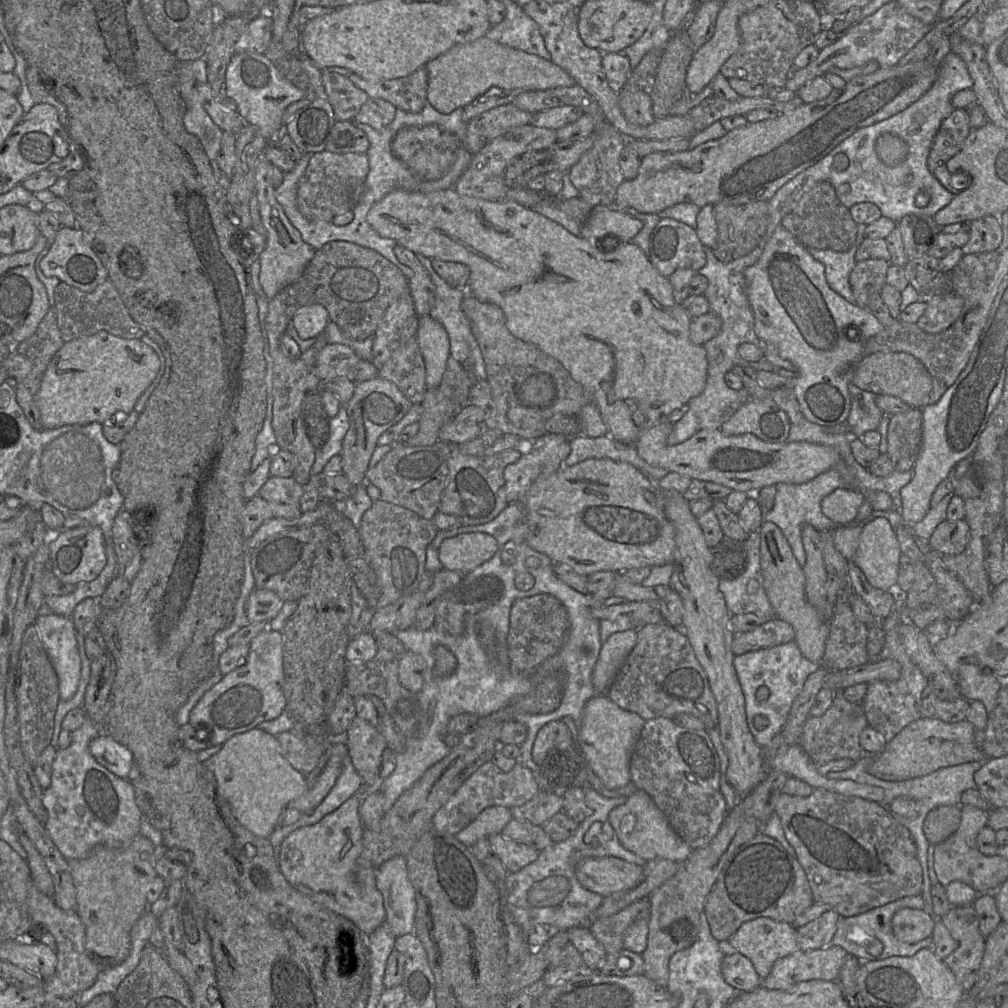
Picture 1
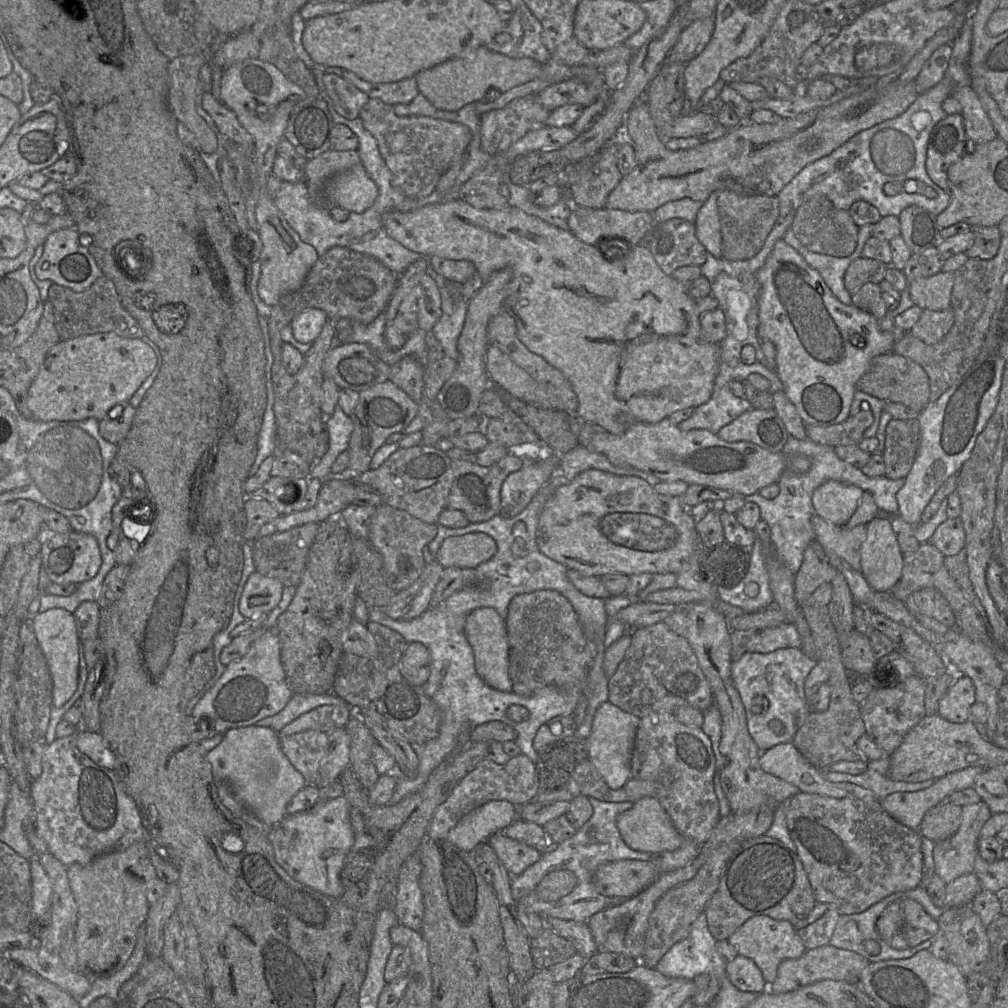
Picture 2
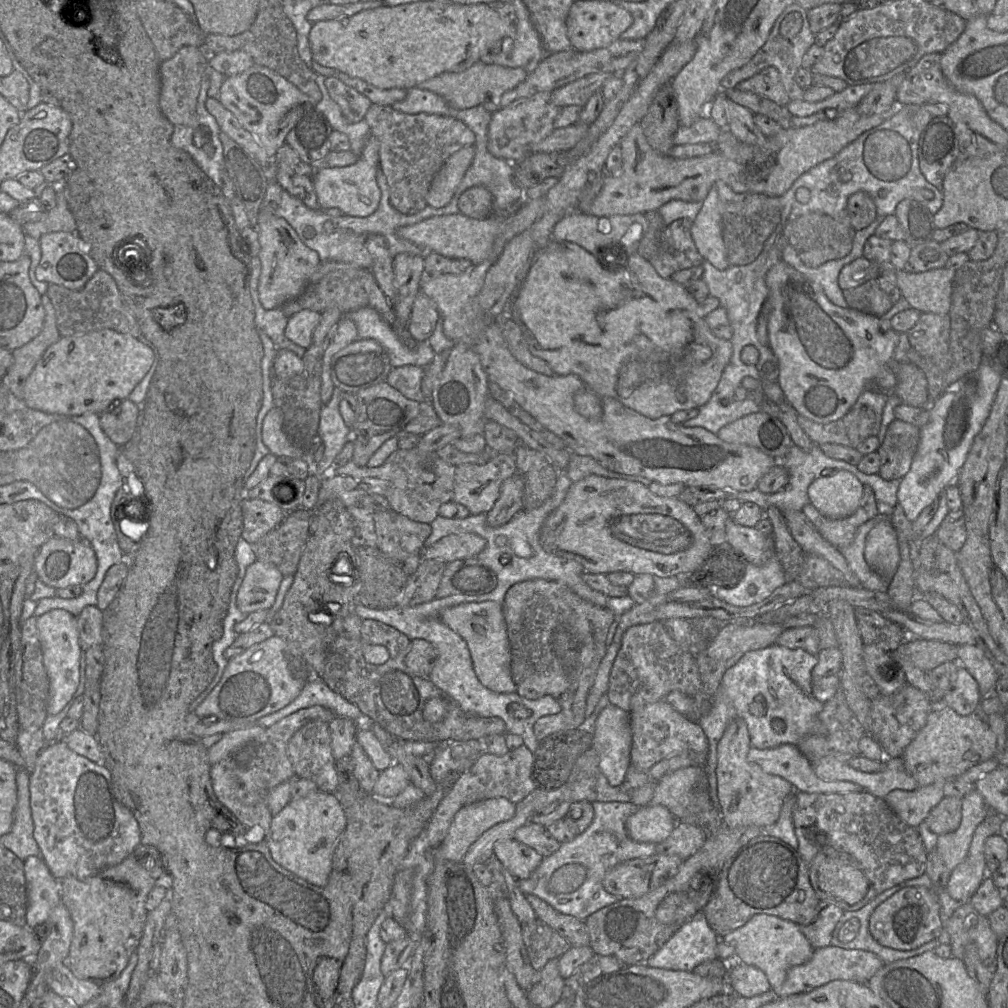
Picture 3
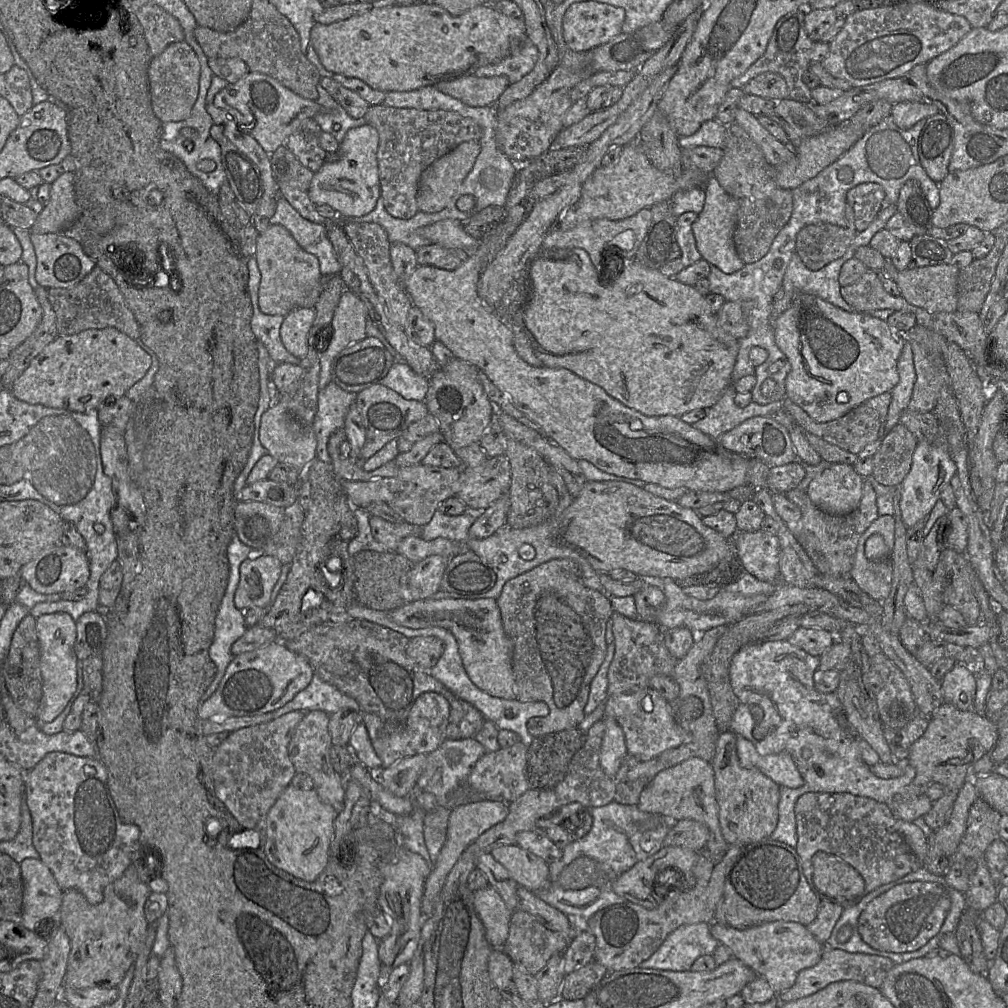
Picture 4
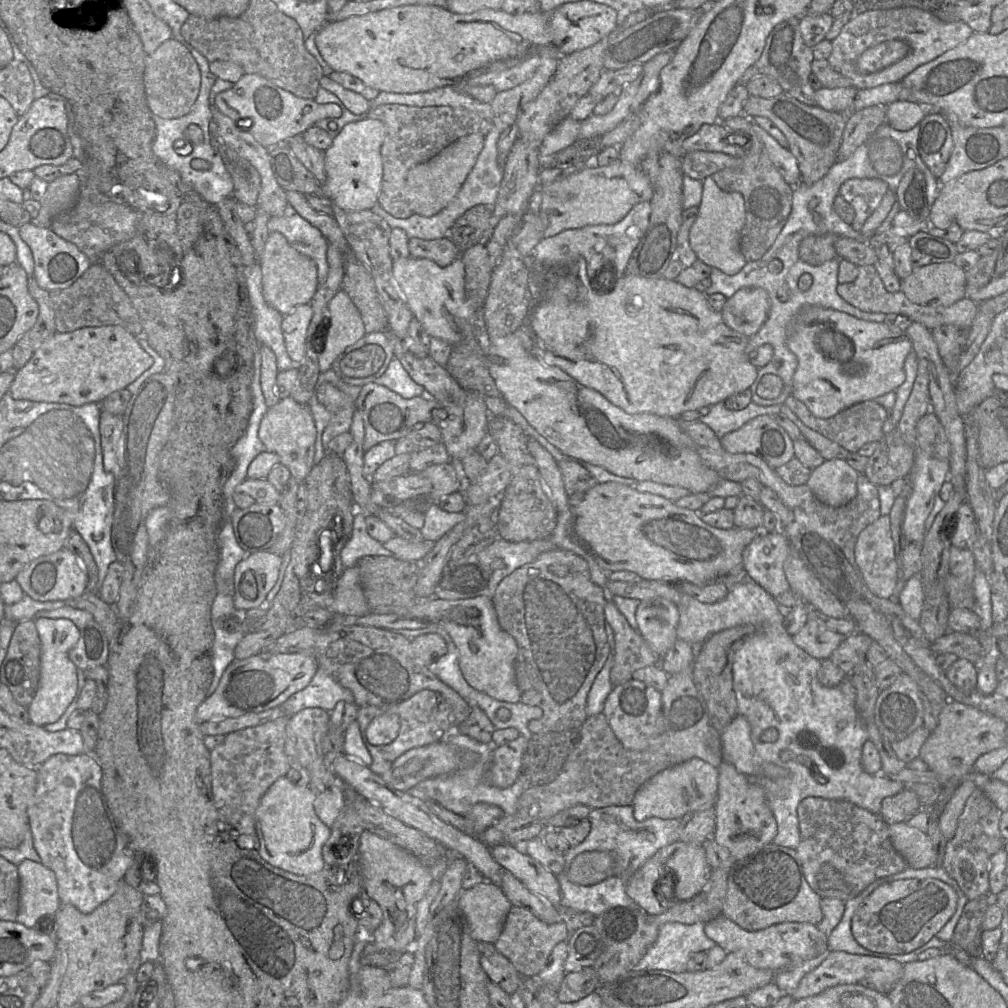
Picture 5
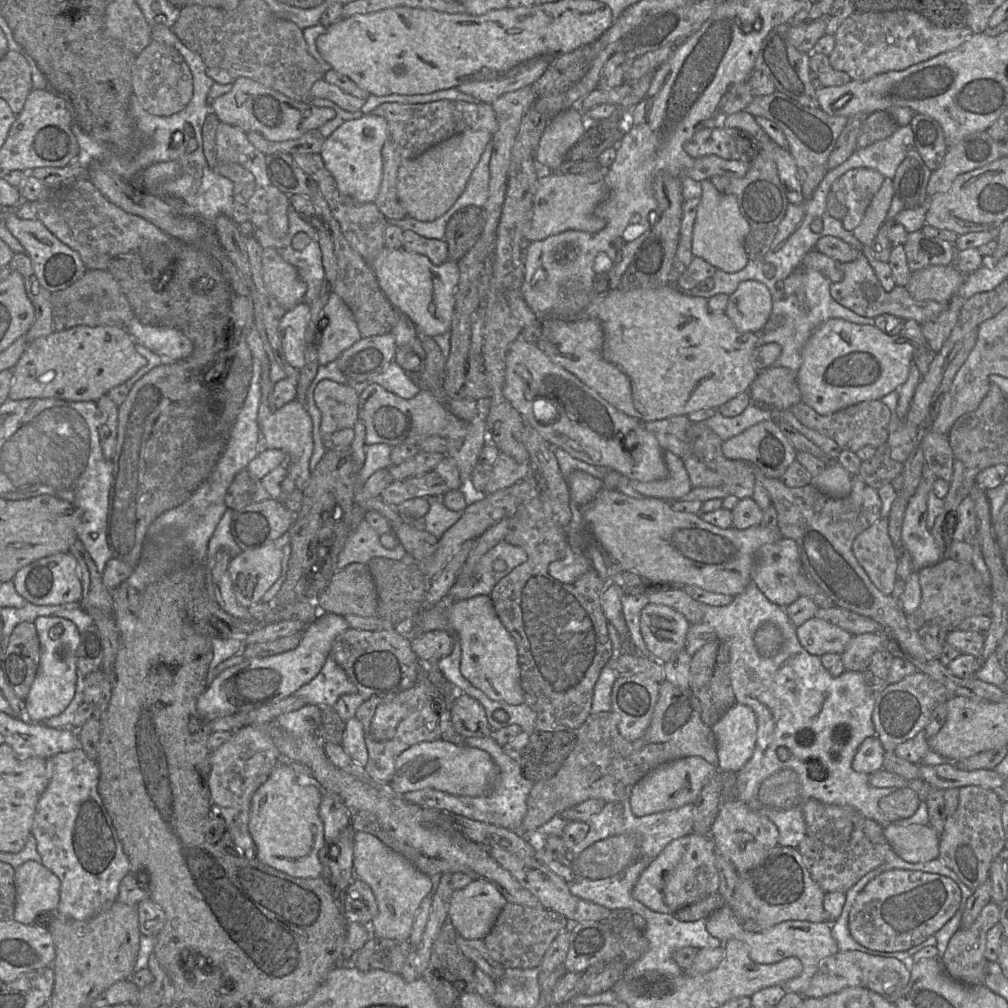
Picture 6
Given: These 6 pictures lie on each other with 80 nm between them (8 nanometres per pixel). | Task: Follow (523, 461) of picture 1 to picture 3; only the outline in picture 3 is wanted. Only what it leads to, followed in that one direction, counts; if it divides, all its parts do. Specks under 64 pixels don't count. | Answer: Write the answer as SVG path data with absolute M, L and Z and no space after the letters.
M518 473L502 483L500 495L492 509L486 515L489 526L503 526L523 509L524 487L524 479Z

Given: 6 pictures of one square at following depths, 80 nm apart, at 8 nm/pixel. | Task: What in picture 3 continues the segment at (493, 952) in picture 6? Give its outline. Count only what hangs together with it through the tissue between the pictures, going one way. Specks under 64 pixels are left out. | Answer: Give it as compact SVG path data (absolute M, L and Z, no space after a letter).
M538 919L521 924L523 941L536 972L548 961L559 959L572 946L566 938Z

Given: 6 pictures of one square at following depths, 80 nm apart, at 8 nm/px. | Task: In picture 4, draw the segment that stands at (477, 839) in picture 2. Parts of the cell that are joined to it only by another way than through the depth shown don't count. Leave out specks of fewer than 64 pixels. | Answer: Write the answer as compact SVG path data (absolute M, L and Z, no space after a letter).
M483 800L460 805L451 810L450 818L448 820L446 841L434 862L431 873L425 881L424 895L421 901L422 920L428 919L432 916L438 895L445 885L448 874L461 854L482 833L507 817L509 813L509 804L510 803L503 800Z

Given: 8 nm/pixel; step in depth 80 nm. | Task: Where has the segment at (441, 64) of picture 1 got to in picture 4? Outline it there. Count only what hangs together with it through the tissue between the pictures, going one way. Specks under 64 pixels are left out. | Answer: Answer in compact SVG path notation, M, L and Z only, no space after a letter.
M466 75L440 81L435 87L471 107L495 105L510 85L506 76L477 77Z

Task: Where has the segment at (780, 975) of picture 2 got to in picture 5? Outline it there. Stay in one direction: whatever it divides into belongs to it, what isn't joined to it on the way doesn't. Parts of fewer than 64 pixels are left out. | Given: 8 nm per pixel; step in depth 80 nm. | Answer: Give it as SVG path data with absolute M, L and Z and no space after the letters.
M830 951L822 963L807 973L801 979L798 987L787 994L797 1000L820 994L836 985L858 984L888 995L902 977L903 970L903 964L893 959L850 954L844 951Z

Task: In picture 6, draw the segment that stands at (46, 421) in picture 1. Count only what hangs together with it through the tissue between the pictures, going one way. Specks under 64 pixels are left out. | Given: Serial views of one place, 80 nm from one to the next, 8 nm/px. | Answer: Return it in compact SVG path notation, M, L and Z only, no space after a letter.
M75 326L38 338L23 351L12 371L12 385L8 399L54 398L65 401L97 401L115 386L123 384L140 368L146 365L146 359L135 349L135 341L123 327L118 326Z

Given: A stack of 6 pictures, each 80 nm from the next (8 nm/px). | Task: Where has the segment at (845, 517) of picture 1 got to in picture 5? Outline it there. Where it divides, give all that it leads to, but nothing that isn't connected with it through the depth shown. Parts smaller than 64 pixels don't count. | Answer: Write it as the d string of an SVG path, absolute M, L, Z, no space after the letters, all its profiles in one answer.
M828 460L812 471L806 485L820 502L840 507L855 498L859 475L846 460Z

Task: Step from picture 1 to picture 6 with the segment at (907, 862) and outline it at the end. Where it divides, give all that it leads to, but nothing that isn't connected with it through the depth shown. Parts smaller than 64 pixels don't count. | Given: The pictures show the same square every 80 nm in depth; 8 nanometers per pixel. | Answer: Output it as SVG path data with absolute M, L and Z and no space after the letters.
M811 799L804 805L803 815L806 824L806 835L797 849L804 859L812 879L825 893L846 893L864 875L882 865L888 852L892 849L886 839L879 843L869 840L864 833L864 824L867 818L852 807L829 805Z

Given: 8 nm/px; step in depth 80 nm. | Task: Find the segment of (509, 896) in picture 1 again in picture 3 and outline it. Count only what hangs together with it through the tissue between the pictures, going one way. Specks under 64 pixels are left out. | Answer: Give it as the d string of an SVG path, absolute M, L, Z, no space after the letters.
M593 802L594 817L590 826L572 841L563 843L527 879L518 880L524 895L534 895L562 914L584 921L591 914L620 901L619 896L610 894L603 887L605 874L617 864L636 858L649 857L656 853L657 844L632 840L625 828L629 816L641 807L632 803Z

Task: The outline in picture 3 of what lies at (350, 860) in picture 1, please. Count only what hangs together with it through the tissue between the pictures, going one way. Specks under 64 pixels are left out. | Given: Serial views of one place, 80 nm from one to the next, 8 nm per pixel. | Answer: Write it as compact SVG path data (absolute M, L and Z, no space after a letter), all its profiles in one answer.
M313 791L304 797L291 799L289 803L272 817L267 835L267 847L274 862L307 882L325 886L332 869L332 857L346 828L346 816L336 793Z

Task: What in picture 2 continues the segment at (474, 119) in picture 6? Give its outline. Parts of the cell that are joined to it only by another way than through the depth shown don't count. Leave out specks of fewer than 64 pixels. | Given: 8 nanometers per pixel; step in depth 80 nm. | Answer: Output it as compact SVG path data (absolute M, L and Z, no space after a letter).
M369 99L359 118L377 141L391 171L392 186L410 199L422 199L433 193L440 178L462 157L472 139L470 129L463 124L426 116L399 117L392 105L380 99Z

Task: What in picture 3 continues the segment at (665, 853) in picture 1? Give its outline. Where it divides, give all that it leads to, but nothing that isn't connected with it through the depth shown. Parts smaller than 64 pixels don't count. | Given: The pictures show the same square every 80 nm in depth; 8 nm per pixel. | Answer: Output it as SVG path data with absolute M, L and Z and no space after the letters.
M647 804L627 818L625 828L636 842L660 844L670 836L677 822L666 807Z

